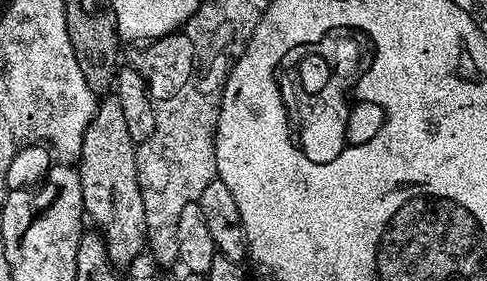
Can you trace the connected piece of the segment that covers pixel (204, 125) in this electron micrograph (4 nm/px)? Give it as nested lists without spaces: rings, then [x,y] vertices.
[[[175,31],[168,36],[161,36],[159,40],[151,41],[145,47],[148,49],[140,56],[140,64],[138,63],[138,71],[148,84],[148,96],[156,107],[156,125],[154,134],[136,149],[136,177],[142,190],[142,206],[146,206],[147,251],[152,251],[152,256],[158,263],[175,265],[178,261],[178,217],[184,207],[197,203],[202,190],[206,190],[206,186],[210,186],[210,182],[217,179],[216,127],[220,117],[220,99],[224,92],[192,92],[192,98],[182,94],[184,74],[178,74],[180,62],[176,60],[178,54],[182,56],[182,48],[170,48],[172,42],[188,48],[188,40],[184,38],[184,34]]]

